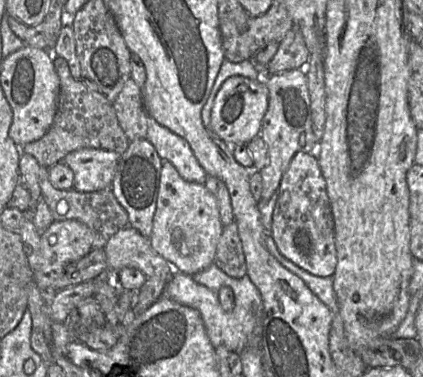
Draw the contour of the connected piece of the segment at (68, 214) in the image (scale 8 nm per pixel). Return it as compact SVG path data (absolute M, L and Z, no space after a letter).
M40 166L39 186L42 199L48 205L54 221L78 220L84 223L94 234L92 249L104 248L113 235L129 225L128 214L116 200L111 187L95 192L79 192L75 189L59 190L51 184L48 169Z

